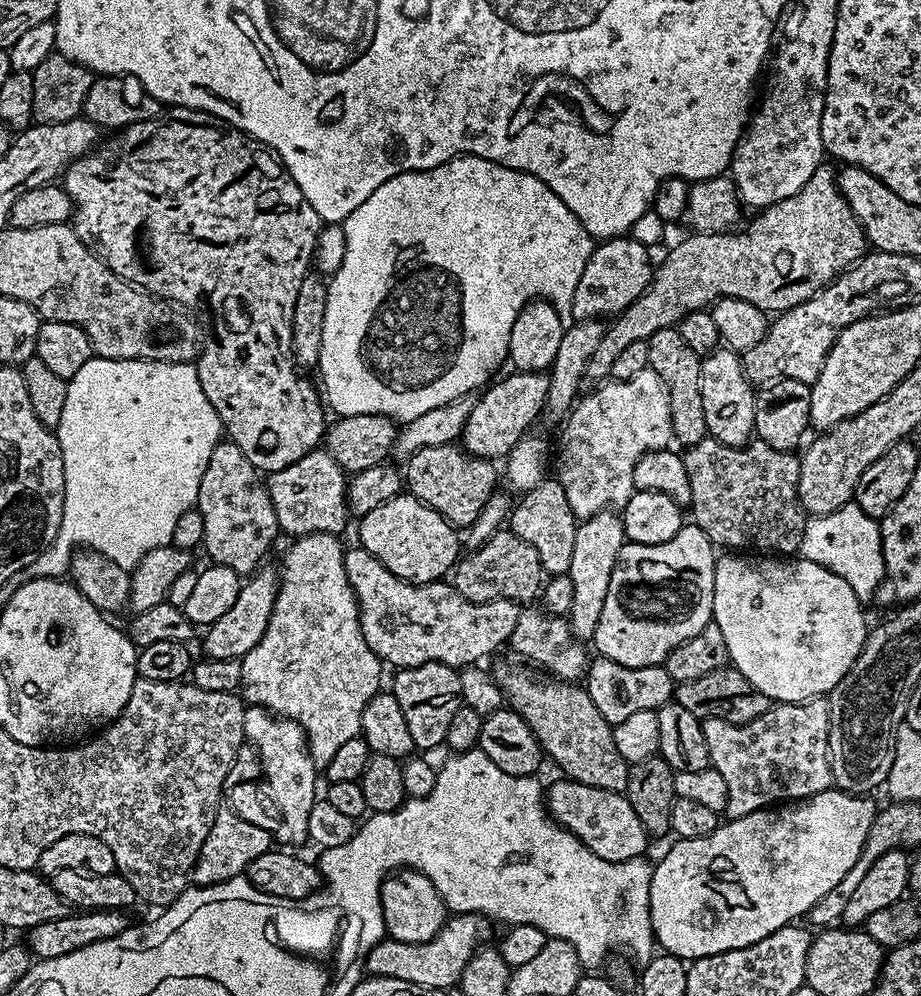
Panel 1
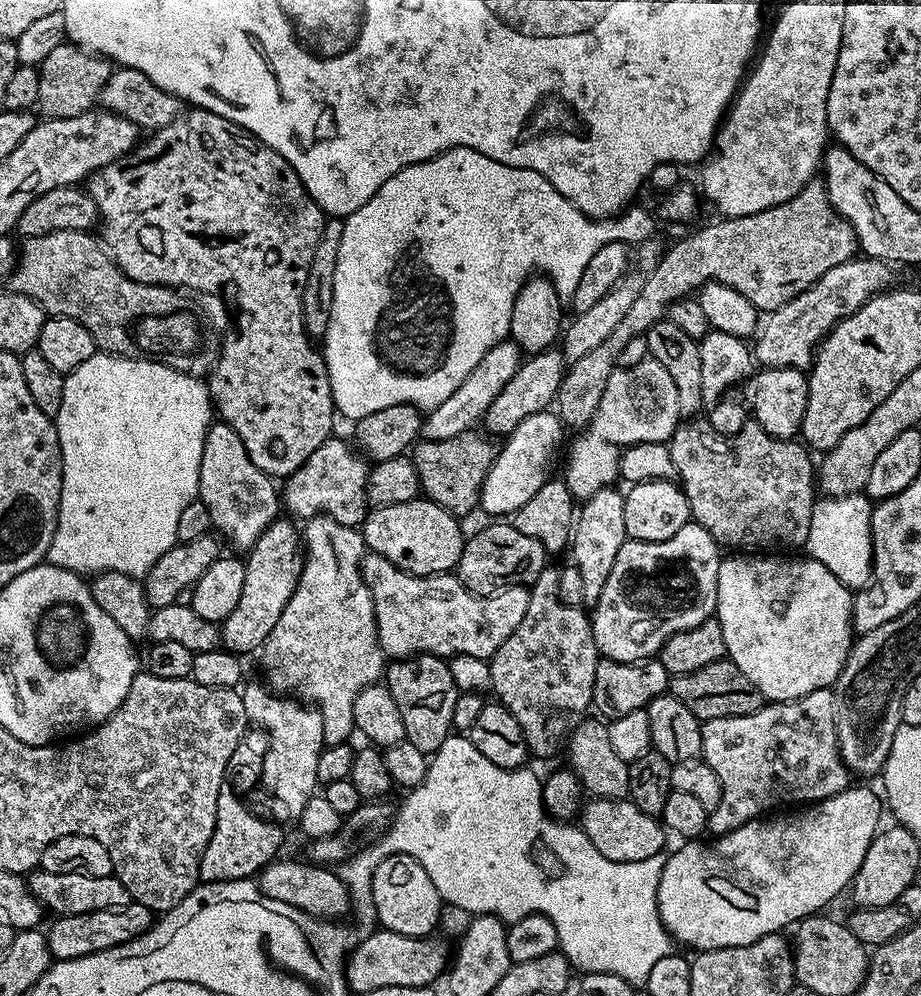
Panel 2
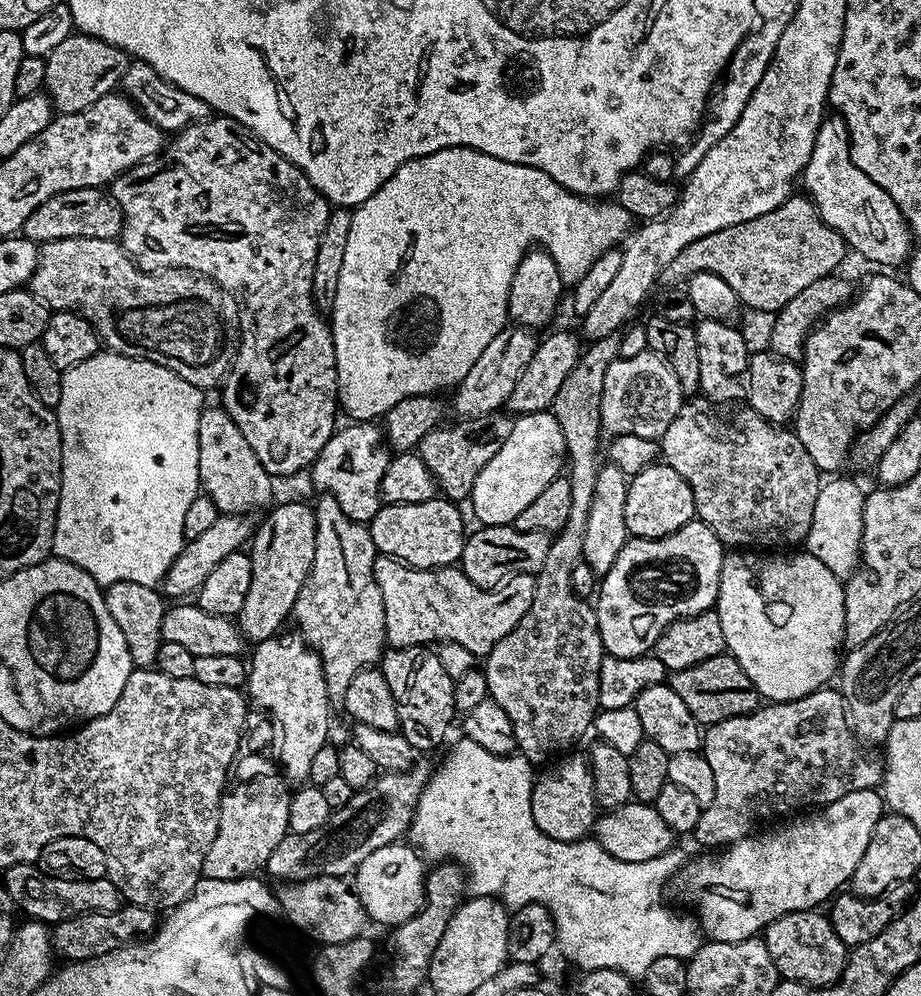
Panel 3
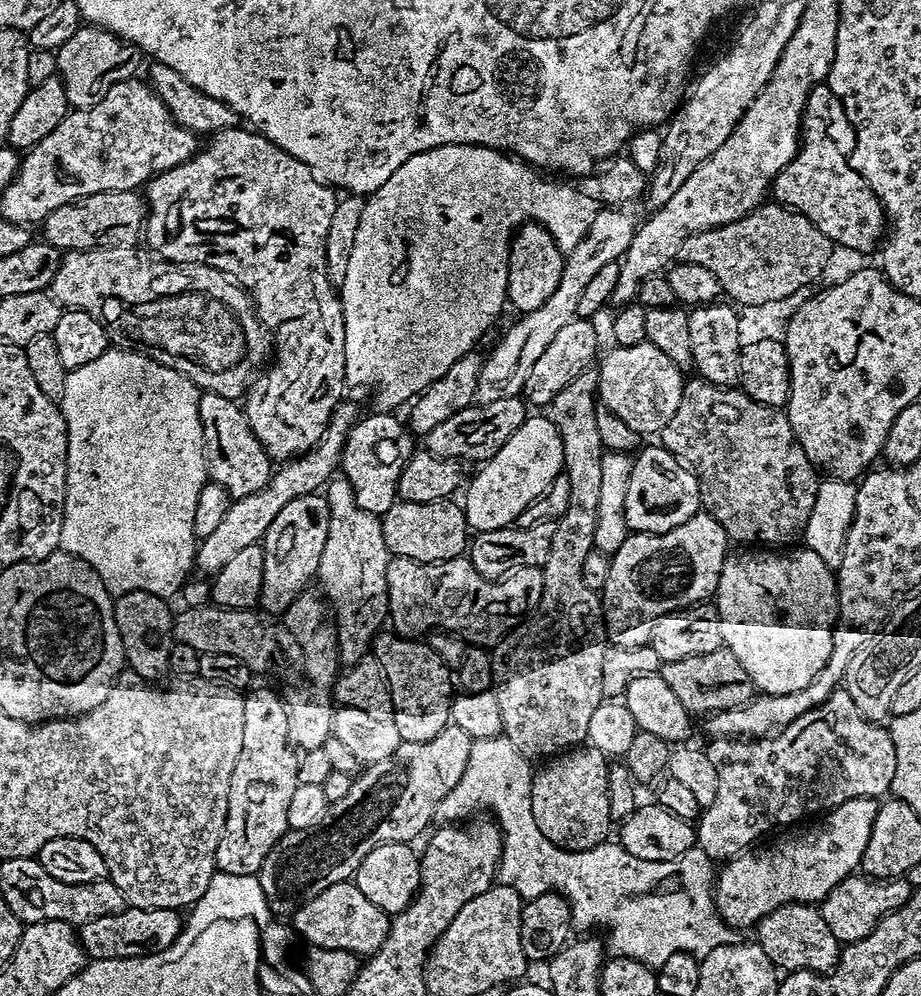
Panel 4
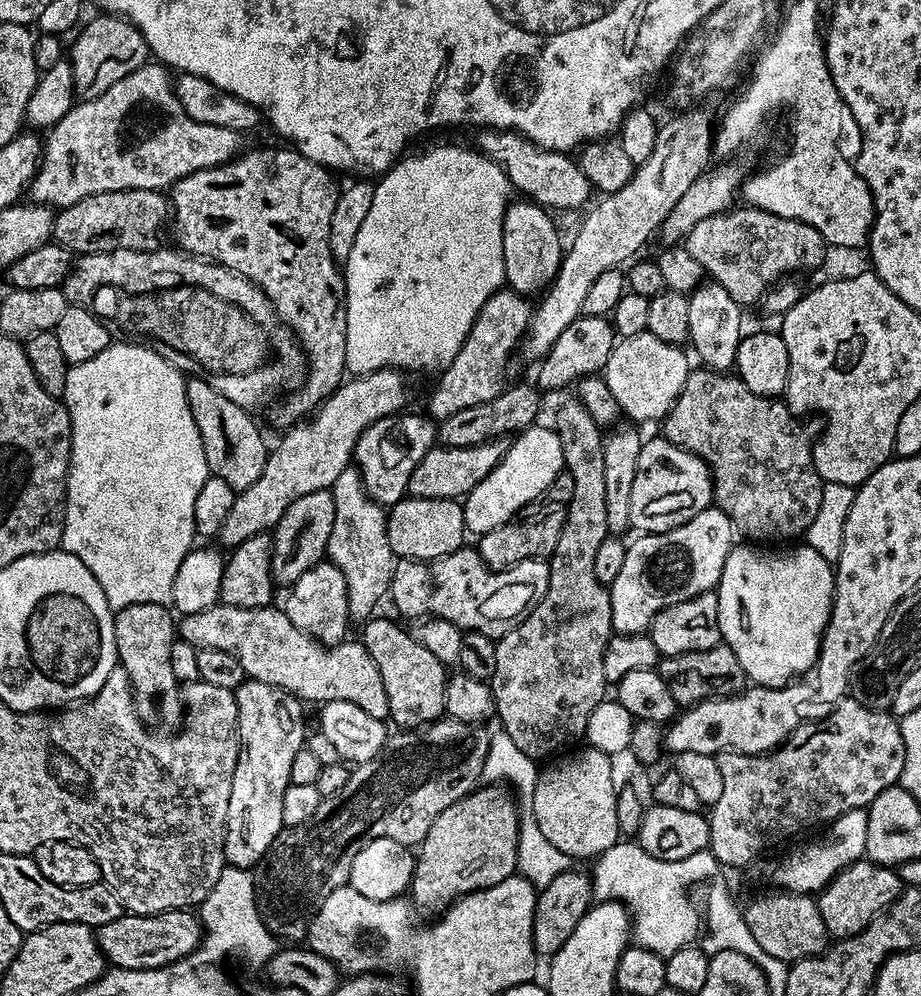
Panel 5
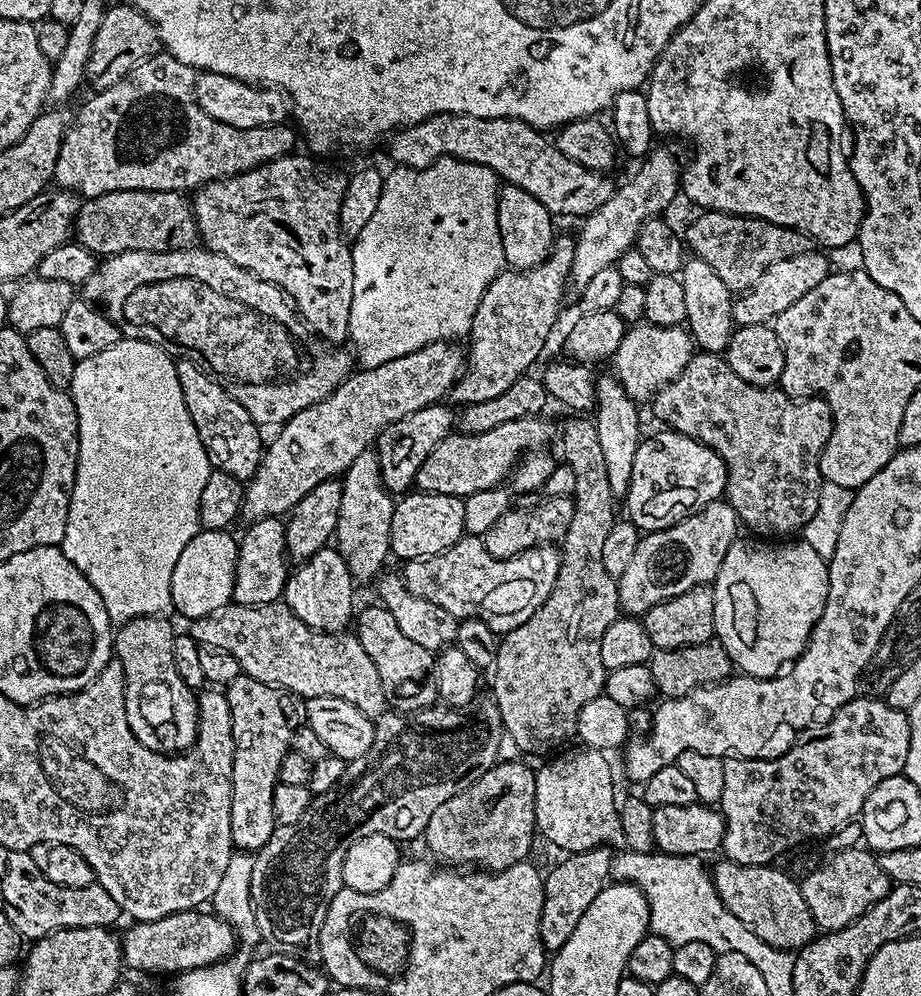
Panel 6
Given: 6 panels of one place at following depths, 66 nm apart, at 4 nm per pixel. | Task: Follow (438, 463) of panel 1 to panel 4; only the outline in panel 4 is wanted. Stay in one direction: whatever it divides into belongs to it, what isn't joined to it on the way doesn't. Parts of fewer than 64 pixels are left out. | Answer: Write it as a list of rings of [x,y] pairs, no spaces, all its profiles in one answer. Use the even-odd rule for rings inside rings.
[[[520,396],[510,398],[498,398],[498,402],[489,404],[477,404],[475,402],[467,408],[458,410],[458,414],[450,414],[446,422],[434,426],[422,437],[422,444],[427,451],[444,460],[478,460],[485,462],[498,453],[498,450],[505,446],[507,440],[530,415],[530,408]]]

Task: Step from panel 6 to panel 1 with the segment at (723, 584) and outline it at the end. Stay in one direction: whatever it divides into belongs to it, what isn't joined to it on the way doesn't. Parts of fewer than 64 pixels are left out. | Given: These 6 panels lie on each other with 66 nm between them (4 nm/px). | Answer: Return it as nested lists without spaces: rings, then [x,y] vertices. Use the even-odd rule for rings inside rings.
[[[721,555],[717,559],[716,569],[714,570],[714,610],[712,611],[712,618],[718,626],[718,630],[722,630],[723,636],[726,638],[726,650],[731,667],[737,668],[742,674],[746,674],[746,678],[750,678],[750,682],[754,682],[754,686],[758,686],[758,690],[762,690],[762,694],[769,696],[773,702],[803,704],[806,700],[827,697],[828,693],[834,690],[834,686],[838,686],[838,682],[842,682],[842,678],[846,678],[850,666],[854,666],[862,646],[868,641],[870,624],[864,621],[864,612],[860,609],[859,598],[856,597],[859,596],[857,589],[852,588],[850,582],[838,578],[838,574],[834,574],[830,570],[803,558],[792,558],[785,562],[780,558],[752,558],[756,560],[747,560],[744,556],[747,555]]]

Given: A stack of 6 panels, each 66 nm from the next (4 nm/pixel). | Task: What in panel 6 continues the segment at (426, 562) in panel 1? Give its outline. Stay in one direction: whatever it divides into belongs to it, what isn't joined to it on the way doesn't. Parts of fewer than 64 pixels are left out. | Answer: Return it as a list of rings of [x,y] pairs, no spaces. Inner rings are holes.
[[[412,490],[396,500],[394,518],[390,522],[390,542],[395,555],[397,552],[403,558],[417,560],[423,556],[438,556],[460,541],[462,525],[463,507],[459,499]]]

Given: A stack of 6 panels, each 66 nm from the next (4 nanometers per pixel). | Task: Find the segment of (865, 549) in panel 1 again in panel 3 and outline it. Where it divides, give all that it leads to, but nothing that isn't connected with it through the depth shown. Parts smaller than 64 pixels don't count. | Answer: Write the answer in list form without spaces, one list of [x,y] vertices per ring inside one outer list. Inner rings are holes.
[[[828,478],[821,483],[818,498],[814,501],[814,522],[810,522],[806,550],[830,574],[847,578],[856,570],[860,562],[862,542],[862,510],[864,509],[865,489],[860,489],[852,480]]]

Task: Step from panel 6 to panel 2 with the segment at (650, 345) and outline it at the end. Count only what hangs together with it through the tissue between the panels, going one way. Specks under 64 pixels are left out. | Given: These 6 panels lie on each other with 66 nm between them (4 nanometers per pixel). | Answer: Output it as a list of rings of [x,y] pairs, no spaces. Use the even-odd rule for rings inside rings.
[[[647,358],[629,368],[617,367],[602,390],[594,418],[573,435],[576,437],[568,448],[562,479],[572,497],[583,502],[598,490],[613,487],[620,475],[620,453],[624,449],[642,442],[667,441],[668,419],[679,416],[680,396],[674,380],[657,360]]]

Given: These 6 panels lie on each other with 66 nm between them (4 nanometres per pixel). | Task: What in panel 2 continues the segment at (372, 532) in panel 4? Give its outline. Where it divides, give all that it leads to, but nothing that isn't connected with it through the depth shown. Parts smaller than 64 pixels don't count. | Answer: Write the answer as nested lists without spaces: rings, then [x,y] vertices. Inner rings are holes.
[[[321,514],[309,519],[307,524],[308,529],[302,532],[306,551],[297,590],[268,635],[266,678],[276,694],[295,694],[320,710],[350,710],[356,695],[377,683],[386,672],[386,657],[378,642],[374,602],[359,569],[366,545],[355,527],[341,524],[331,515]],[[344,556],[349,556],[348,564],[352,567],[349,572],[344,569]]]

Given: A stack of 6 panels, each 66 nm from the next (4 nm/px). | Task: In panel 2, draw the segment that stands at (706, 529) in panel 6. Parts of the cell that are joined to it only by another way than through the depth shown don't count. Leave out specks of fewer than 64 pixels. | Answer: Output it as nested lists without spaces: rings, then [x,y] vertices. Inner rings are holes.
[[[695,522],[684,524],[678,534],[662,542],[625,539],[618,550],[618,558],[614,558],[614,566],[606,582],[598,590],[597,596],[600,597],[596,600],[596,609],[590,612],[596,651],[605,660],[635,664],[655,657],[665,640],[674,634],[690,630],[698,626],[698,622],[706,622],[716,611],[718,566],[721,559],[722,552],[716,539]]]

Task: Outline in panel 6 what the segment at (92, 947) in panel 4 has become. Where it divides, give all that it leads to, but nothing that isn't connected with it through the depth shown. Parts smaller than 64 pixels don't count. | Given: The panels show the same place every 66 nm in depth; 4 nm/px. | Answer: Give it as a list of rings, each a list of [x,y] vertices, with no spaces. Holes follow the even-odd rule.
[[[208,910],[175,912],[166,918],[141,920],[129,925],[124,936],[122,932],[119,937],[120,954],[123,967],[133,968],[136,972],[189,972],[205,968],[208,964],[217,964],[233,951],[233,928]]]

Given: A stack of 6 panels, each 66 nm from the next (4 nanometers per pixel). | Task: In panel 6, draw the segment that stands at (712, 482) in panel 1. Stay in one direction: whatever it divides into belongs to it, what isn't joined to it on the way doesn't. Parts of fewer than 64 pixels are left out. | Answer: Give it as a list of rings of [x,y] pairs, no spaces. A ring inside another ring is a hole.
[[[697,351],[690,358],[690,362],[682,370],[682,374],[678,378],[674,378],[665,388],[661,388],[654,397],[654,405],[656,404],[656,412],[665,420],[667,427],[674,432],[681,432],[684,436],[694,438],[700,444],[704,444],[710,450],[714,450],[724,459],[724,465],[728,471],[728,481],[724,487],[724,496],[726,502],[736,511],[736,519],[741,525],[744,524],[752,533],[760,538],[788,538],[791,532],[796,534],[803,533],[806,522],[810,522],[810,518],[814,518],[814,510],[818,510],[818,494],[822,477],[820,475],[820,455],[824,453],[826,442],[832,433],[832,411],[825,400],[819,398],[797,399],[795,396],[788,396],[784,393],[783,388],[773,386],[771,388],[759,388],[750,382],[742,382],[742,378],[738,378],[738,374],[734,374],[730,370],[730,366],[724,361],[723,355],[715,352]]]

